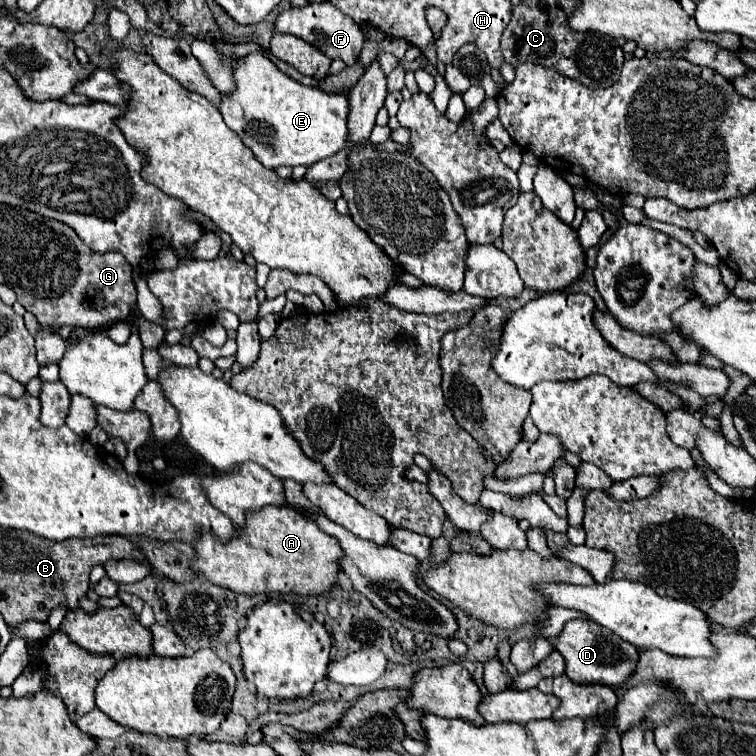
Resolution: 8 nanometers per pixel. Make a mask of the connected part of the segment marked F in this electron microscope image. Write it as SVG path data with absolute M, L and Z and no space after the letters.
M311 2L303 8L289 8L283 14L279 14L275 28L281 34L293 34L293 36L309 42L311 46L321 50L329 60L343 60L347 66L353 66L359 62L359 54L365 44L359 24L329 2L323 2L323 4Z

